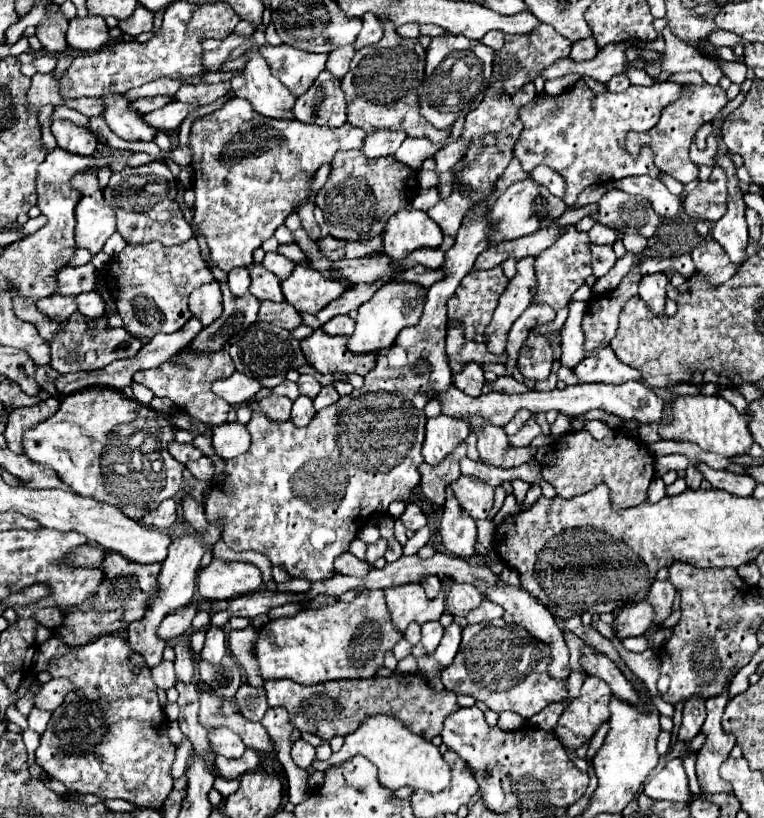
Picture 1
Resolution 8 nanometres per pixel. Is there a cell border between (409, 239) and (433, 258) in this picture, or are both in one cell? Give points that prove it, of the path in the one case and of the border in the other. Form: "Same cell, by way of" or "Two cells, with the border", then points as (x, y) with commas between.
Two cells, with the border (392, 261), (402, 260), (403, 258), (409, 256), (411, 252), (417, 251), (419, 248), (440, 248)

